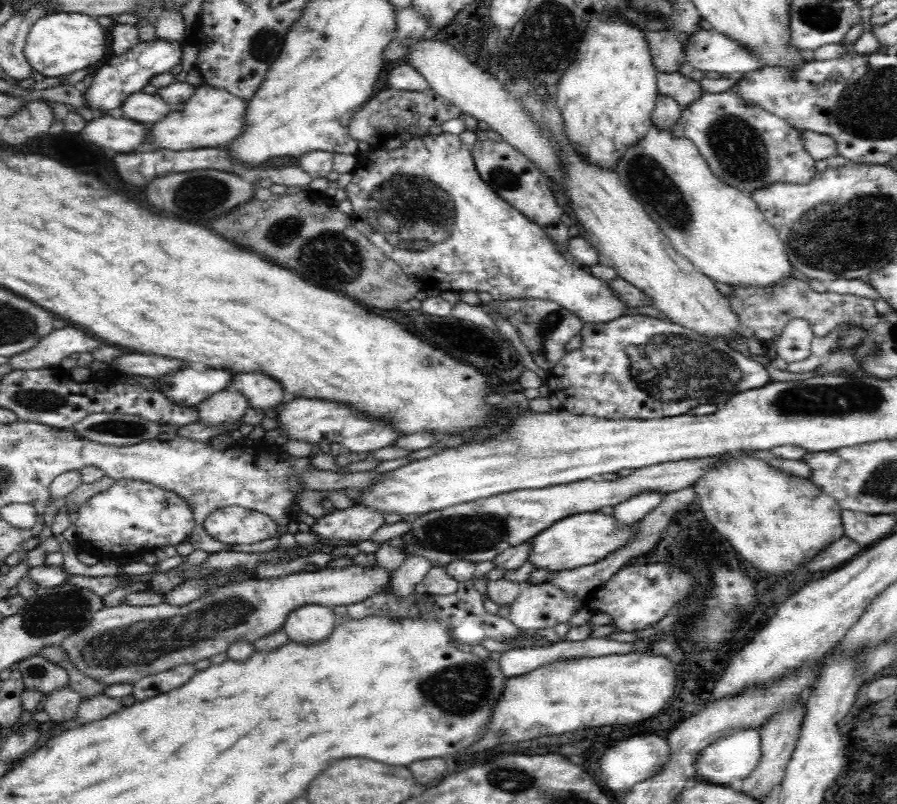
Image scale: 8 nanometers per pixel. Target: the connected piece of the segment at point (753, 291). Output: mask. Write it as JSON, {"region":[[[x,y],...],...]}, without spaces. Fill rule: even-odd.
{"region":[[[795,277],[780,280],[778,284],[771,284],[770,288],[743,288],[733,286],[728,288],[724,284],[724,292],[720,295],[729,301],[731,311],[739,318],[739,340],[752,340],[752,344],[760,344],[760,348],[768,348],[768,344],[776,344],[776,336],[780,336],[782,328],[794,318],[804,318],[809,322],[814,336],[826,336],[832,328],[852,322],[865,324],[876,318],[874,300],[860,298],[852,294],[836,294],[826,291],[819,294],[812,290],[809,283]]]}

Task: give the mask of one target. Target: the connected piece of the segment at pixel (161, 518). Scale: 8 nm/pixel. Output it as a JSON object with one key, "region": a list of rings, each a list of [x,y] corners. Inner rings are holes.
{"region":[[[120,479],[105,491],[92,495],[79,508],[75,524],[76,540],[82,550],[98,557],[100,554],[130,554],[148,548],[176,546],[191,534],[194,518],[186,501],[176,493],[146,481]]]}

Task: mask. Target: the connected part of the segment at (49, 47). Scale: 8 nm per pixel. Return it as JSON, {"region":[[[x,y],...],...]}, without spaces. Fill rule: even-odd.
{"region":[[[53,12],[40,17],[26,36],[22,53],[30,66],[45,78],[63,77],[91,65],[99,65],[108,55],[107,29],[96,23],[96,18],[86,13]]]}

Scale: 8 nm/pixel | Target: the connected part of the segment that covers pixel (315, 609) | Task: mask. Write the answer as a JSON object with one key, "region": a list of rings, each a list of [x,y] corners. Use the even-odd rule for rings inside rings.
{"region":[[[302,605],[294,609],[283,624],[289,641],[299,645],[324,642],[334,632],[337,615],[326,605]]]}

